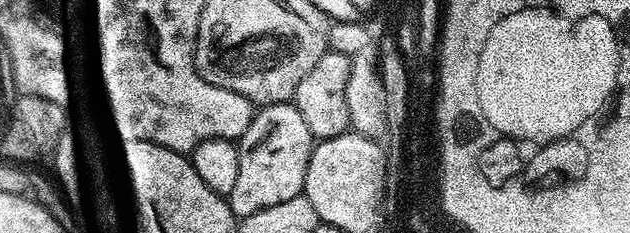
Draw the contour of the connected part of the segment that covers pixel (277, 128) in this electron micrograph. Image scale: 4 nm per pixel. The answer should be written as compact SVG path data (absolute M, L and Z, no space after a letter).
M292 102L275 105L271 112L272 117L269 118L268 124L272 129L269 130L268 137L254 149L254 163L258 174L254 192L261 200L259 203L266 208L286 202L305 191L308 167L314 159L314 137L307 117Z

